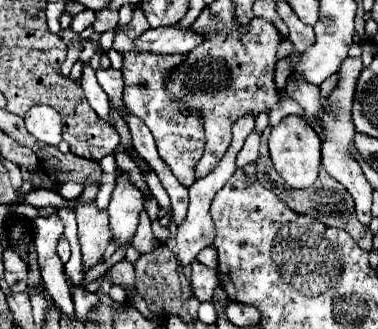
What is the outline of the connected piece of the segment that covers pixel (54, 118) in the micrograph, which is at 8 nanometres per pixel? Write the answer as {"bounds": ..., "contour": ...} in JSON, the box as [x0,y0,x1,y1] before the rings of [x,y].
{"bounds":[24,106,62,146],"contour":[[[32,106],[24,116],[26,130],[38,140],[58,146],[62,142],[62,120],[52,106]]]}

